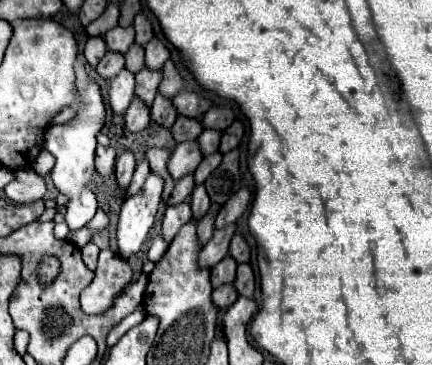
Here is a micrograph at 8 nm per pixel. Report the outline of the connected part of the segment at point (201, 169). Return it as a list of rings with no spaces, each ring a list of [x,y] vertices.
[[[218,151],[216,155],[208,155],[208,157],[204,157],[204,161],[198,165],[198,169],[194,171],[194,177],[196,177],[196,183],[204,183],[206,181],[206,177],[220,165],[220,161],[222,161],[222,153]]]

